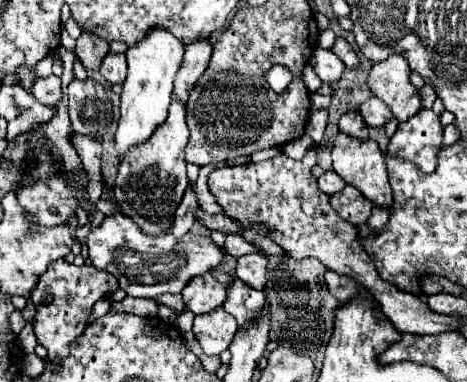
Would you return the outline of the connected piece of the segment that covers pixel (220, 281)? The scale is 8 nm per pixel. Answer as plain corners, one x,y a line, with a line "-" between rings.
211,270
199,278
191,278
191,282
181,292
183,300
193,314
209,314
211,310
221,308
227,300
231,278
233,276
221,270

